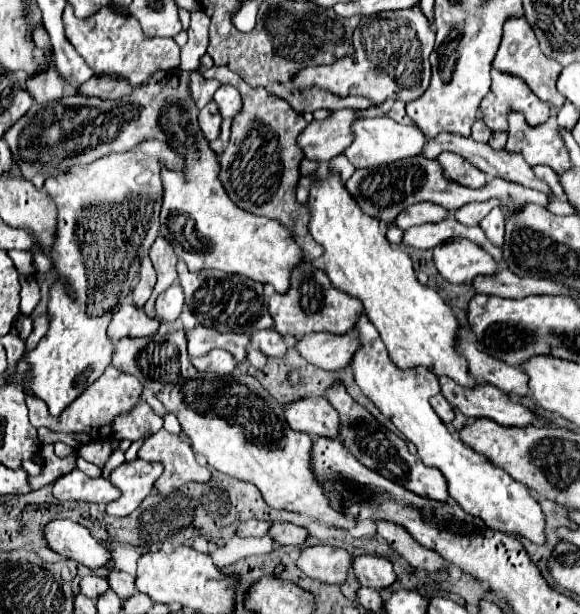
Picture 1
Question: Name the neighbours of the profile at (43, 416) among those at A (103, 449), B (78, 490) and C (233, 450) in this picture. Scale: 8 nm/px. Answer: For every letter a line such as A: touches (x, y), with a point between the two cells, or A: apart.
A: touches (100, 441)
B: apart
C: touches (130, 374)

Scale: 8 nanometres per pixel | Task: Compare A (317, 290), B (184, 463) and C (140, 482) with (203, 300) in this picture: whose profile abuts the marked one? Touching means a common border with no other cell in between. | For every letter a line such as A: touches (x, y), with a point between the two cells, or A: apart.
A: touches (268, 306)
B: apart
C: apart

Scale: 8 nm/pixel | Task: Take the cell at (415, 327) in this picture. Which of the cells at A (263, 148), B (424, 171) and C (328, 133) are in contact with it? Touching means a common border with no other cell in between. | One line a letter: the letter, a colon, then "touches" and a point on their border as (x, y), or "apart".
A: touches (311, 234)
B: touches (360, 207)
C: touches (323, 175)

